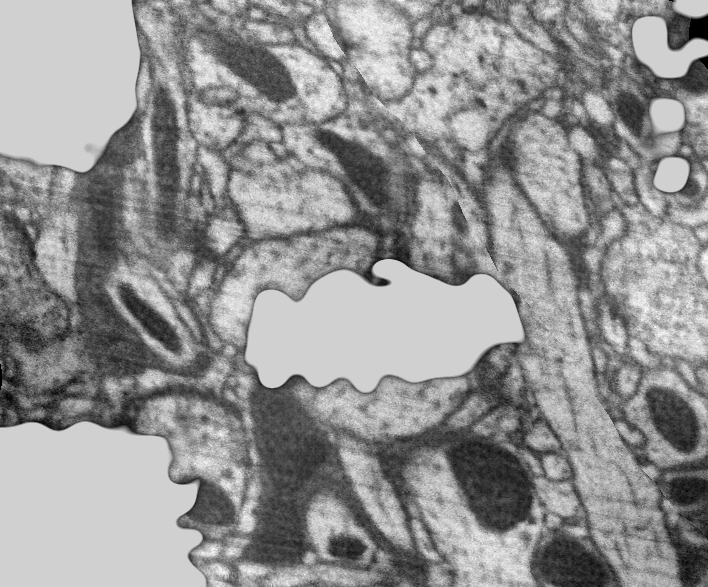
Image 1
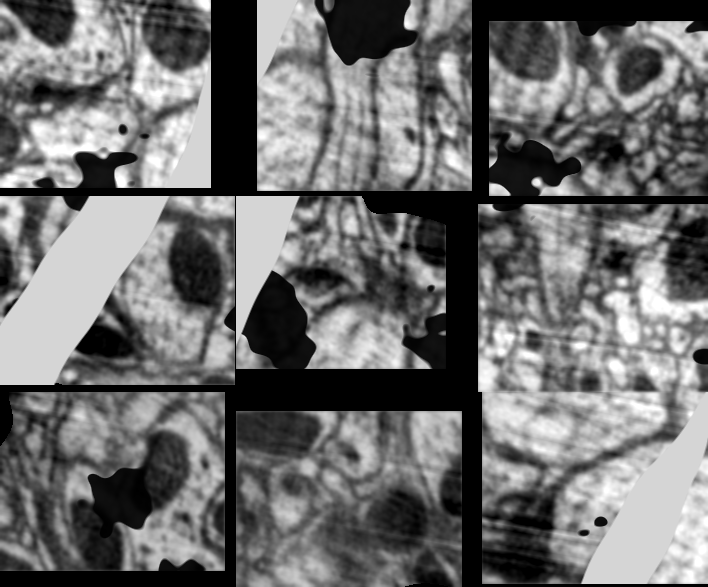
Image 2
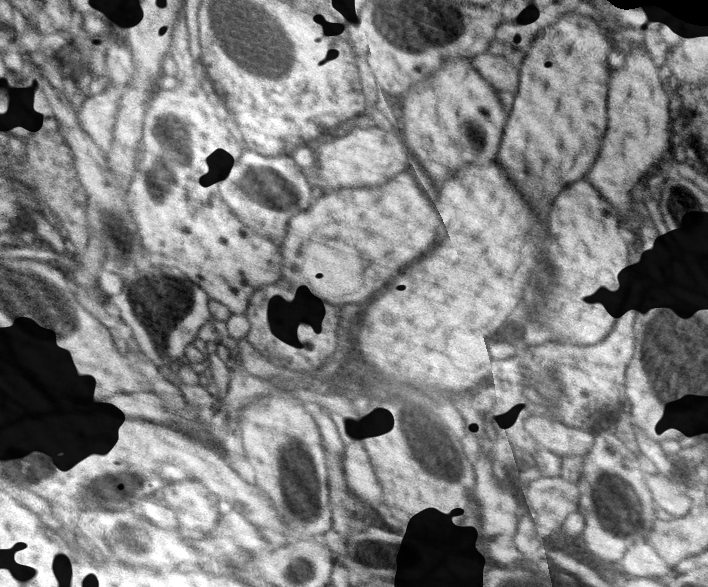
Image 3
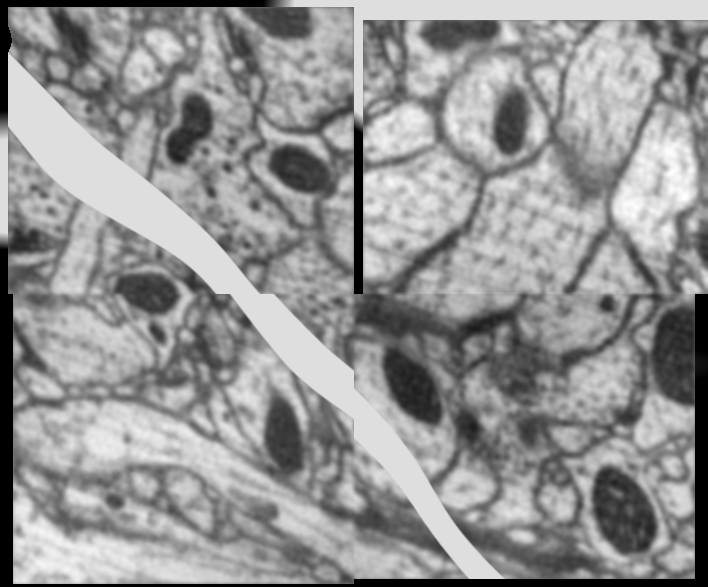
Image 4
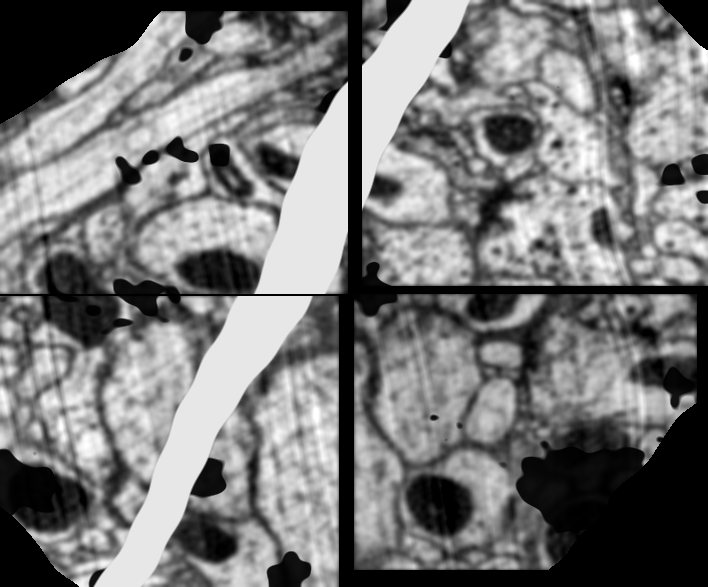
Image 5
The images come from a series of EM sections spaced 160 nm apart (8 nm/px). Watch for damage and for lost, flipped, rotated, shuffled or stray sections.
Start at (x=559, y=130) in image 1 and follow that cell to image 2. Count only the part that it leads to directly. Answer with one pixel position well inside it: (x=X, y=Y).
(x=399, y=115)

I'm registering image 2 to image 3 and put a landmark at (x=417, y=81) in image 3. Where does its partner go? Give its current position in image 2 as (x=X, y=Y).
(x=167, y=93)

